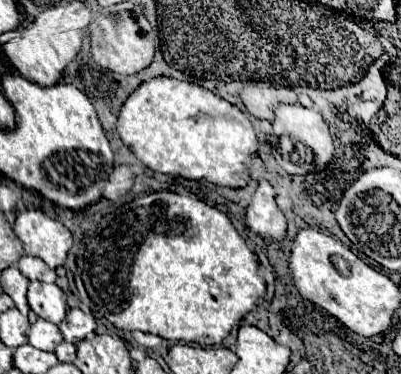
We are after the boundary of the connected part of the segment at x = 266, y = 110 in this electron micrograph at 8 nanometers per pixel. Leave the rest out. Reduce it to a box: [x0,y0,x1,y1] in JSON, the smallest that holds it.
[242,83,296,121]

